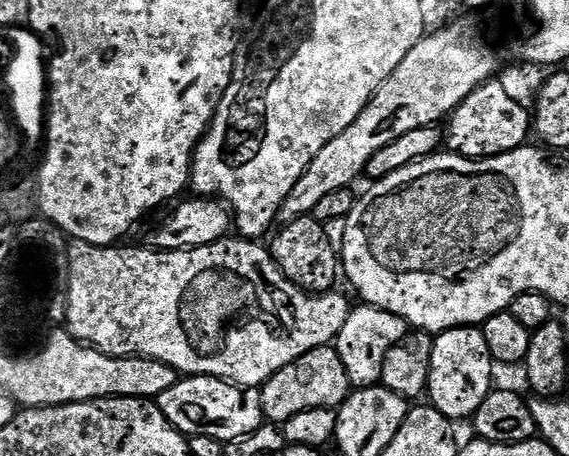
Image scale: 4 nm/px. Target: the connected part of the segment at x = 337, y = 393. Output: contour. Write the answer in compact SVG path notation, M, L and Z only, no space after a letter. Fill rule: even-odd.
M324 345L315 347L315 351L307 351L307 355L295 359L295 363L287 363L283 371L275 371L275 375L260 386L259 392L265 421L281 427L287 419L291 419L291 415L299 415L308 409L340 409L349 398L351 386L347 367L343 367L343 359L339 359L336 348Z

